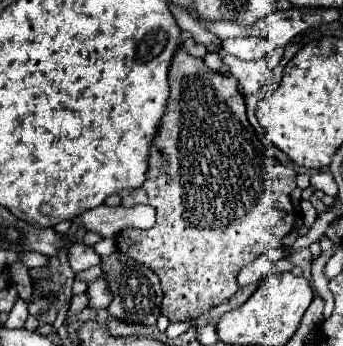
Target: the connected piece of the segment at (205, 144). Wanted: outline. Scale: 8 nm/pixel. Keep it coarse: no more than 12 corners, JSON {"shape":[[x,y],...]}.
{"shape":[[176,51],[120,253],[184,321],[296,225],[238,79]]}

